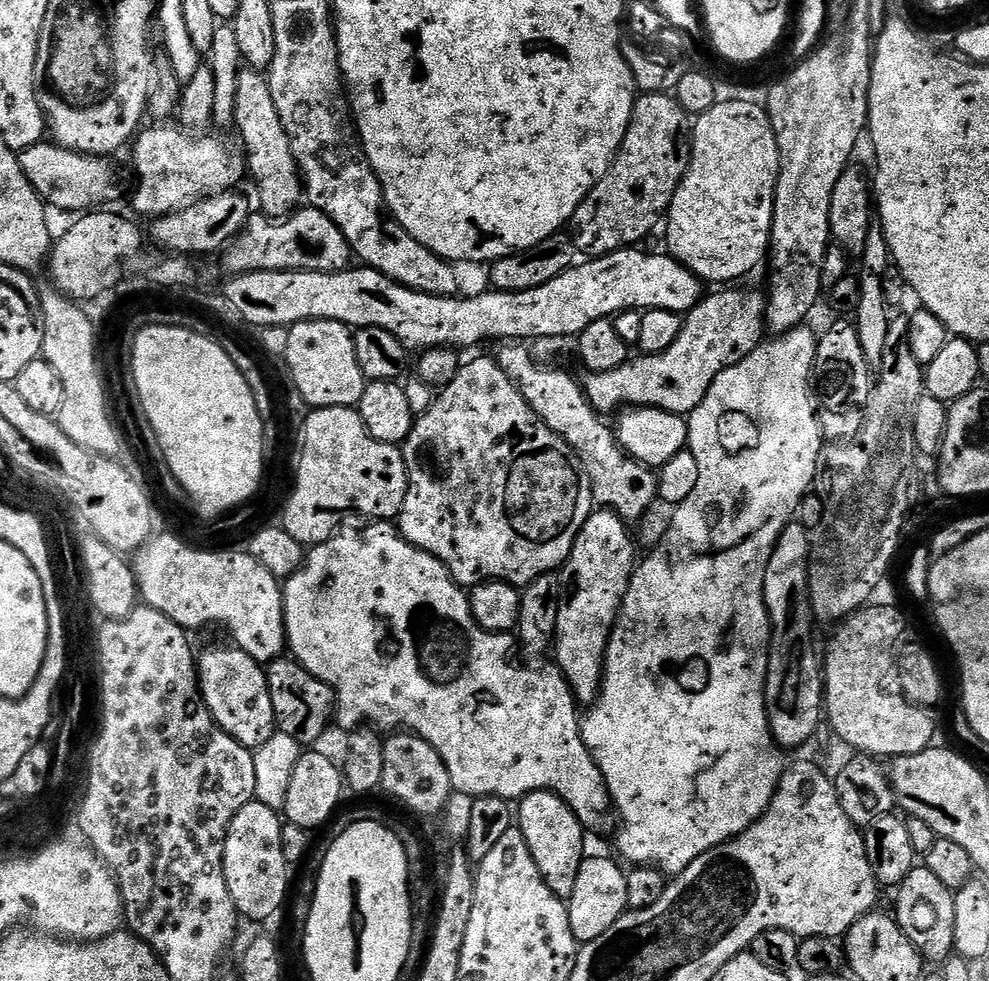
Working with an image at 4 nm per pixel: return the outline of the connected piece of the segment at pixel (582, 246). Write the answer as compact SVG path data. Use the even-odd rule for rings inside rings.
M650 93L648 95L641 95L637 99L632 117L630 118L630 126L626 130L626 134L622 138L622 146L616 151L616 157L612 160L610 170L597 182L594 190L590 190L590 194L578 206L578 210L573 214L570 221L570 239L576 245L577 253L583 254L588 258L599 258L601 256L608 256L611 252L619 252L621 248L639 245L639 240L644 240L656 228L656 223L661 223L662 217L667 213L668 207L672 204L674 194L678 190L678 186L683 182L684 175L688 172L688 162L692 155L692 142L690 139L690 116L685 112L684 108L677 102L675 95L665 93Z

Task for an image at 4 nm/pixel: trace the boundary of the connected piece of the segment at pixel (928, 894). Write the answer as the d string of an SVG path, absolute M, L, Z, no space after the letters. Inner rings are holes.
M917 866L912 869L912 873L907 876L898 886L896 896L896 912L894 919L900 928L914 942L914 946L920 951L920 955L925 961L943 962L953 955L956 939L954 938L954 902L956 901L954 893L926 866Z

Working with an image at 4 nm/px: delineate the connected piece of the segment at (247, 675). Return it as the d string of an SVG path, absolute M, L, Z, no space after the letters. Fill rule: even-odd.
M227 646L213 652L199 653L198 679L204 705L215 718L216 725L230 734L243 748L261 748L278 729L274 718L274 702L270 702L267 671L241 648Z

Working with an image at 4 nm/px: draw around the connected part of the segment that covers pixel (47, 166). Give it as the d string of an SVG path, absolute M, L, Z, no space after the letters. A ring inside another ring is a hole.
M41 142L19 153L21 170L44 203L64 212L84 214L99 209L107 200L116 196L116 184L112 181L112 160L99 156L82 156L78 152L66 152L52 142Z

